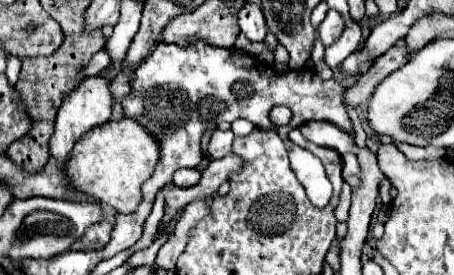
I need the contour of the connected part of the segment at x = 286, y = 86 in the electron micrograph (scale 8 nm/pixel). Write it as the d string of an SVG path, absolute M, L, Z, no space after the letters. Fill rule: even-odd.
M159 43L155 51L135 69L135 83L131 83L131 95L123 99L125 117L133 117L143 123L163 147L163 159L151 177L143 185L143 207L131 215L117 215L115 231L111 233L111 243L103 257L109 259L119 251L133 247L141 233L143 223L155 201L155 193L173 177L181 167L197 167L199 159L199 141L201 135L213 129L217 123L235 119L247 119L255 127L269 129L269 111L275 105L285 105L293 111L293 121L285 129L277 129L283 139L287 133L307 121L329 121L341 127L345 133L355 137L351 119L343 107L345 85L337 79L321 79L313 69L293 69L293 71L273 71L271 65L265 65L261 59L247 55L237 47L219 49L207 43L191 43L191 47Z

